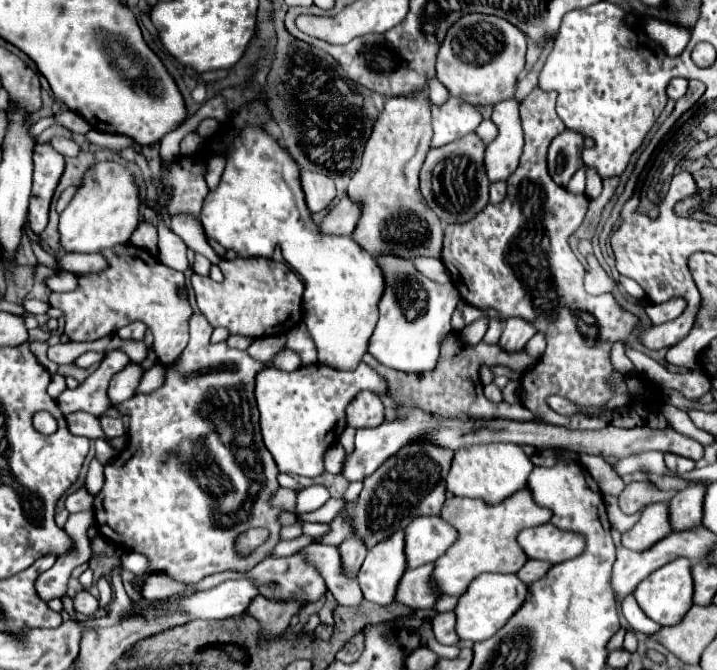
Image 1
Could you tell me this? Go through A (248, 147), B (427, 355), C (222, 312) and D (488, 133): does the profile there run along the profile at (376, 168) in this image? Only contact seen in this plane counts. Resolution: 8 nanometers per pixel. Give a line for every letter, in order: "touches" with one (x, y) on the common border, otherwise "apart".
A: touches (361, 246)
B: touches (395, 255)
C: apart
D: apart

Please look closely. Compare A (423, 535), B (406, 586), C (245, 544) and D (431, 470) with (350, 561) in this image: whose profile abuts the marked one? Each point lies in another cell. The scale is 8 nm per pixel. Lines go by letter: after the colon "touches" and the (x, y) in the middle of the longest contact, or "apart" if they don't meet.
A: apart
B: apart
C: apart
D: touches (362, 539)

